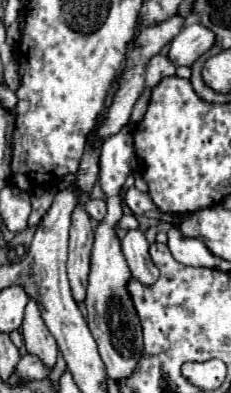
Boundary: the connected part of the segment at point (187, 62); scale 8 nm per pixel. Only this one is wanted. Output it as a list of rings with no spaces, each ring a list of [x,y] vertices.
[[[197,24],[185,26],[171,42],[171,50],[169,50],[169,58],[179,66],[191,66],[201,54],[205,54],[211,46],[215,44],[215,34]]]

